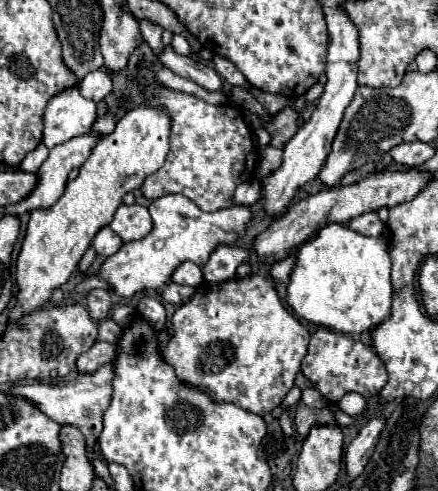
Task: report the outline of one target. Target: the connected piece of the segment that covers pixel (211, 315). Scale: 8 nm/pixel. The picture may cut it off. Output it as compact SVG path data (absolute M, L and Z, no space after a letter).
M252 273L224 283L202 283L192 299L176 309L172 317L172 337L164 359L174 367L178 379L208 393L214 401L228 401L244 411L266 415L276 409L292 389L300 363L308 353L308 341L308 329L302 327L300 321L282 305L274 283L260 273Z

